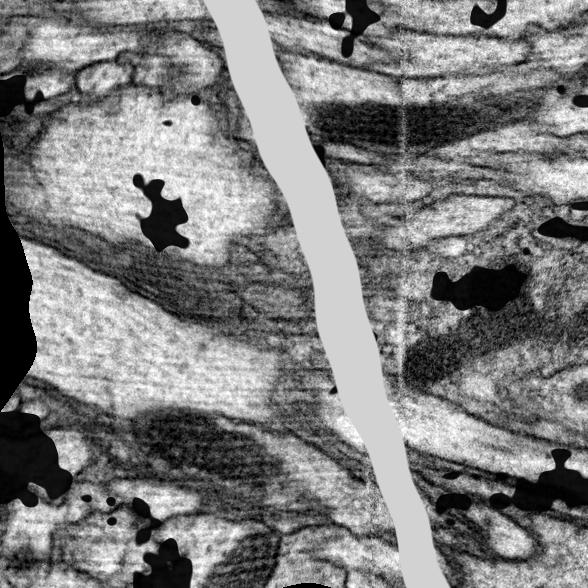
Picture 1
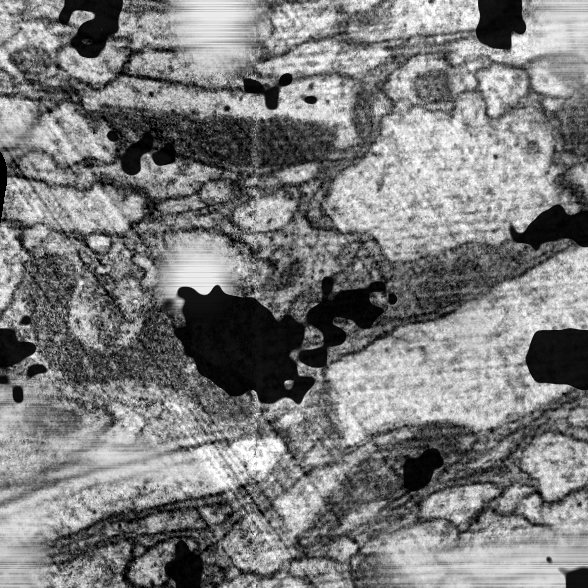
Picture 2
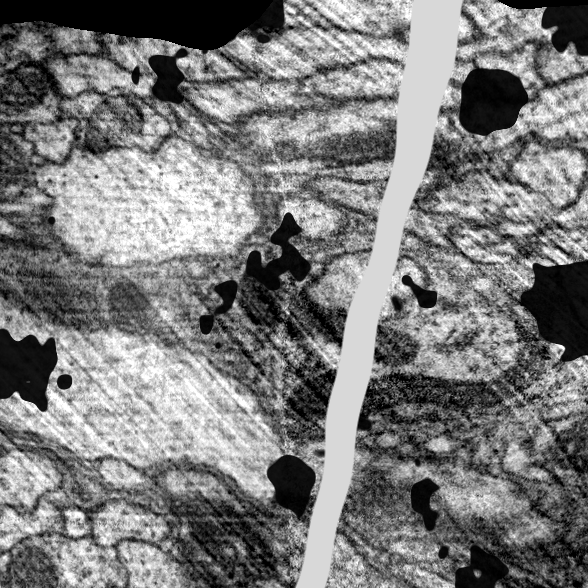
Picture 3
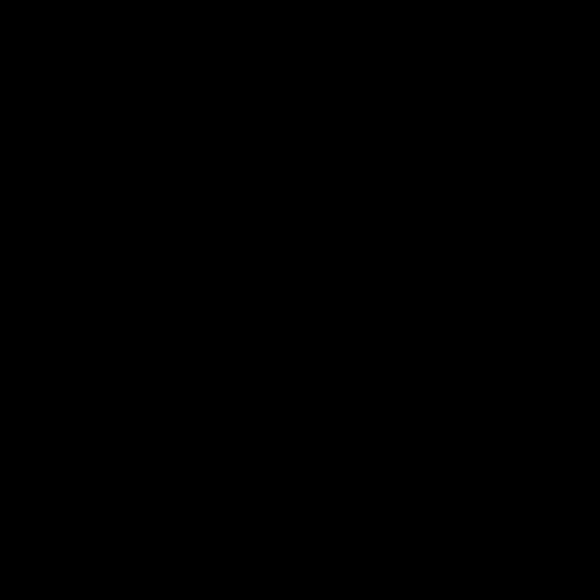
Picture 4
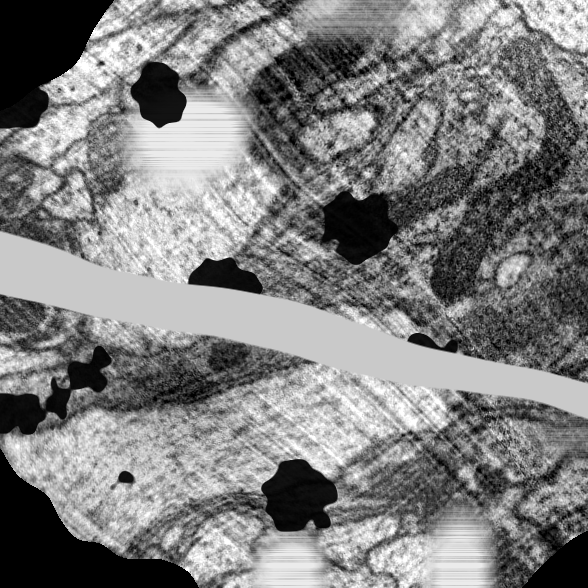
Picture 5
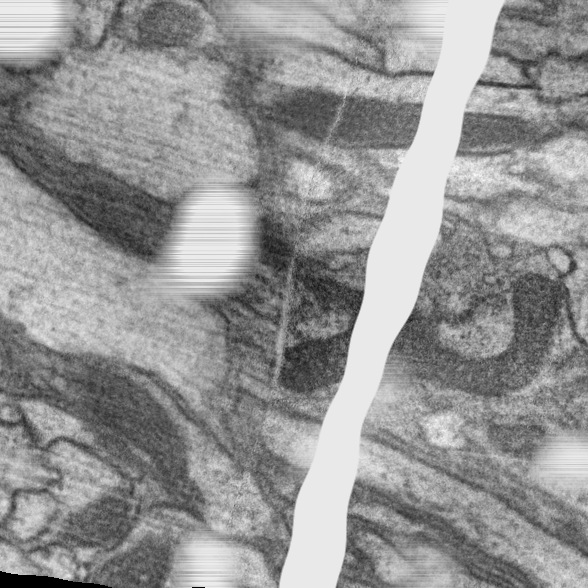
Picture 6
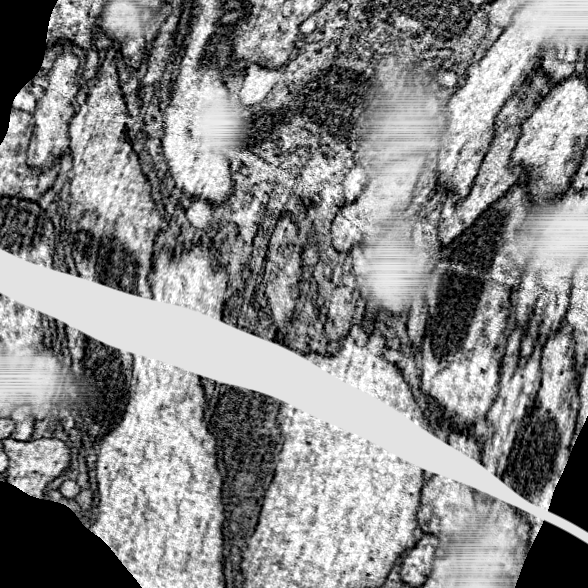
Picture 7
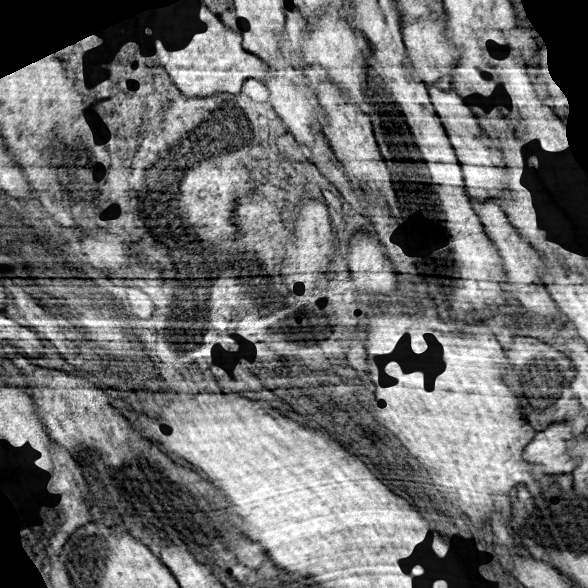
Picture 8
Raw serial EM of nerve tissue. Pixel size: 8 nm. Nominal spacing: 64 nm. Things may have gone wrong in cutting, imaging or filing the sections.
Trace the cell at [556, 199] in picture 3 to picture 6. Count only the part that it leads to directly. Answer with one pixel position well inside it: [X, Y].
[568, 159]

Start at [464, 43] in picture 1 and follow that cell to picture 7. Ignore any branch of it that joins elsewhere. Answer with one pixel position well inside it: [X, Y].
[544, 285]

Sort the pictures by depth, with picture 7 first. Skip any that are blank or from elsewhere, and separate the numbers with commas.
7, 1, 2, 6, 8, 5, 3

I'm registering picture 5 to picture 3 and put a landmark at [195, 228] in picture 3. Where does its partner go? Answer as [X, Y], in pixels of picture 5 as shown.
[231, 218]

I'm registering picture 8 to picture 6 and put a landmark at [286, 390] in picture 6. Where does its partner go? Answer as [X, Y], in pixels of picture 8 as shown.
[168, 352]

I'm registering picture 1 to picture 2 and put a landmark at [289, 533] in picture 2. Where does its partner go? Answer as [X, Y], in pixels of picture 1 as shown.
[338, 500]

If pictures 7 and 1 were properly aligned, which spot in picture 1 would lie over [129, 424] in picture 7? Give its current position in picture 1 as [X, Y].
[149, 391]

